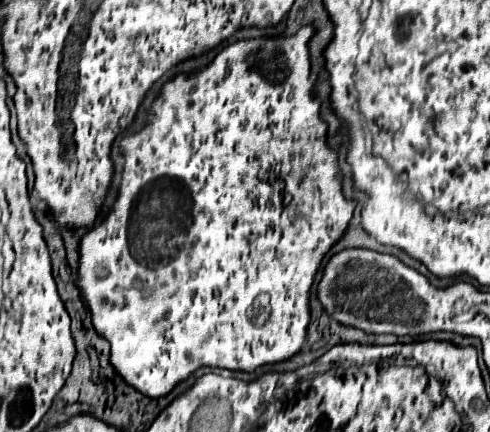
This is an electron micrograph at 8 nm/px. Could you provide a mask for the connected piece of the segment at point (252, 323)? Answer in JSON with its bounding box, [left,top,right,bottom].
[76,26,356,398]

